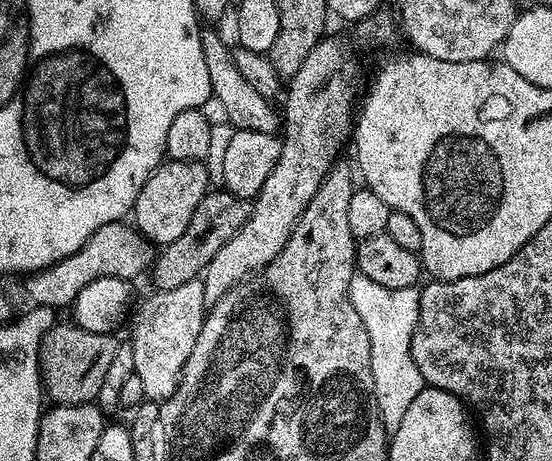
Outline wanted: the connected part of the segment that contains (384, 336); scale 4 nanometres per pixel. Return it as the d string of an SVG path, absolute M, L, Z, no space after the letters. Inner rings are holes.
M354 274L349 283L349 301L355 310L359 310L359 318L363 318L363 326L367 326L367 338L371 338L373 389L381 421L389 434L399 430L399 422L403 422L411 402L415 402L421 389L426 387L419 366L415 366L415 358L411 358L411 342L419 322L420 297L420 287L391 290L360 274Z

